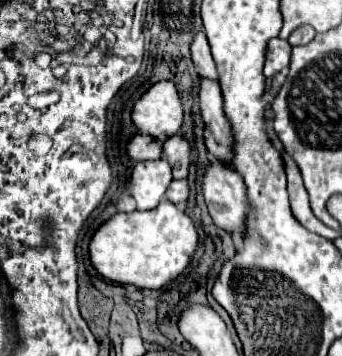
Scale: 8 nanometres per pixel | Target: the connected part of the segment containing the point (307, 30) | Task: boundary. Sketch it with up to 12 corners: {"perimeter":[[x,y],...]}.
{"perimeter":[[311,25],[297,27],[287,41],[291,47],[309,43],[315,37]]}

